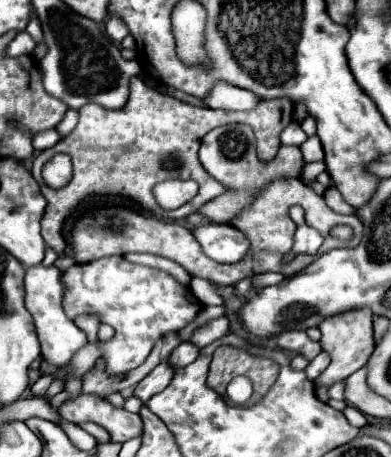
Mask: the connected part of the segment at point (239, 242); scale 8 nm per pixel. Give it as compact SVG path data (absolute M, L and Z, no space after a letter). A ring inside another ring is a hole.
M198 226L192 230L204 254L222 264L240 262L250 248L248 238L234 226Z

